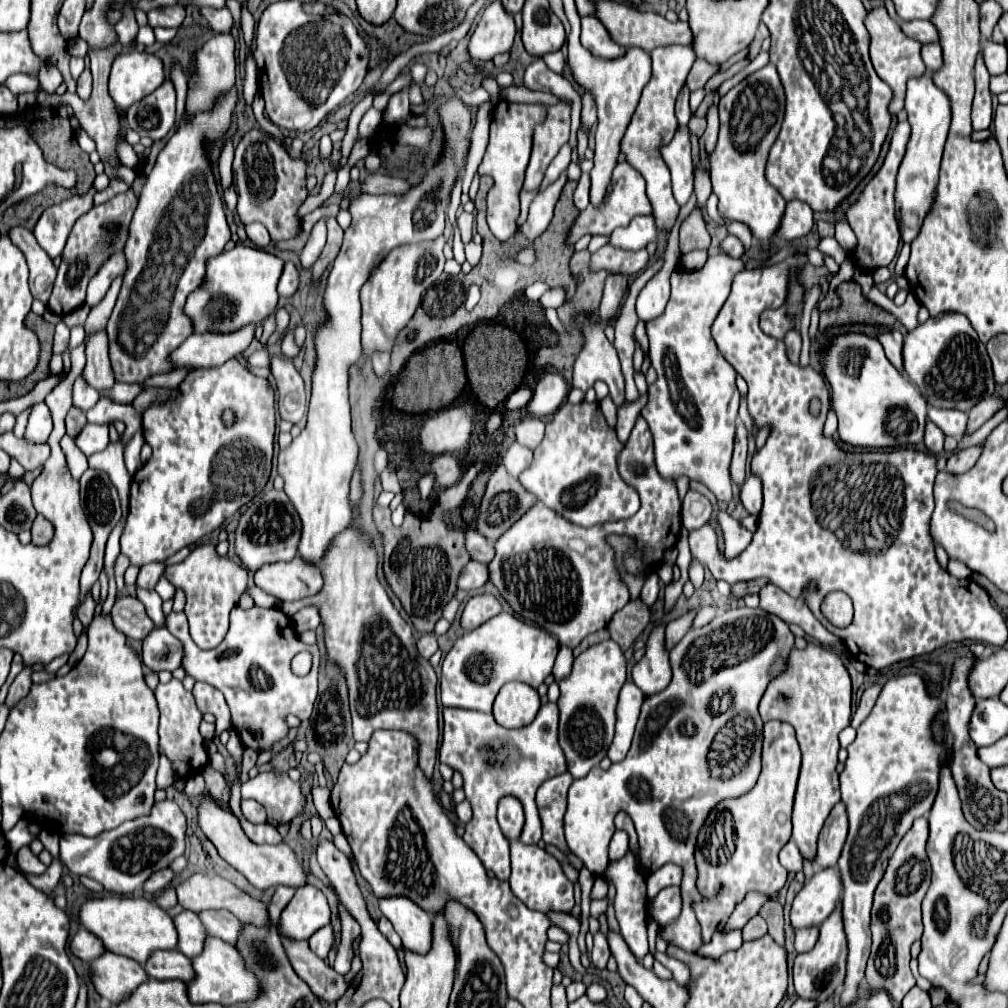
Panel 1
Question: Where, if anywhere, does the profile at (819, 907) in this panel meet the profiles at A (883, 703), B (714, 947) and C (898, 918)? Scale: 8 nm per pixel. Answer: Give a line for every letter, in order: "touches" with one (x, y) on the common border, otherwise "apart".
A: touches (841, 883)
B: apart
C: apart

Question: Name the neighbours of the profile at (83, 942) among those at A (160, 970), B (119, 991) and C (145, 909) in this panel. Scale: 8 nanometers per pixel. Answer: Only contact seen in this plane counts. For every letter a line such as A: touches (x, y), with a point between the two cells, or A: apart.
A: apart
B: touches (96, 957)
C: touches (95, 937)

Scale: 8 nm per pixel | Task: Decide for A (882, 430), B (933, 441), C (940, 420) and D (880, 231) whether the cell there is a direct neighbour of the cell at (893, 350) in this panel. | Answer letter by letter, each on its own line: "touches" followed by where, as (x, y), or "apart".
A: touches (886, 356)
B: apart
C: apart
D: apart

